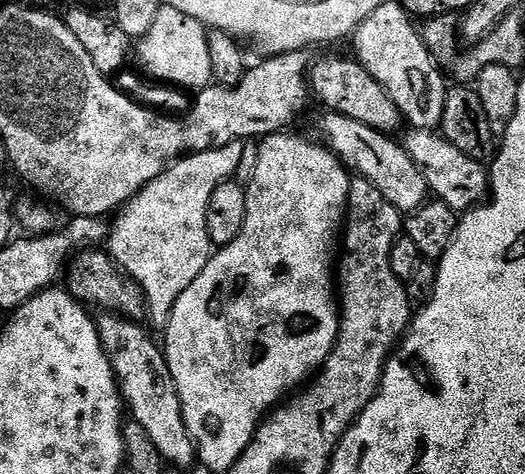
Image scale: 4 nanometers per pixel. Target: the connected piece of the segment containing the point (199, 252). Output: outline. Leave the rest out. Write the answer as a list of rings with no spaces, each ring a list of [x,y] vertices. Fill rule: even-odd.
[[[232,141],[230,144],[224,145],[220,149],[196,151],[191,155],[185,155],[173,161],[172,164],[165,169],[162,175],[158,175],[149,183],[149,185],[144,186],[144,188],[141,189],[127,205],[123,206],[123,208],[115,214],[114,220],[116,220],[116,222],[114,220],[111,222],[110,232],[106,238],[107,252],[110,254],[116,265],[118,265],[129,278],[140,285],[147,301],[147,320],[149,322],[152,321],[153,326],[151,325],[151,328],[153,330],[155,330],[154,328],[156,328],[157,331],[167,329],[168,320],[174,311],[174,303],[178,303],[178,295],[182,295],[182,291],[186,291],[186,287],[190,287],[190,283],[194,283],[194,279],[198,279],[198,275],[202,275],[206,263],[213,255],[214,246],[210,239],[210,231],[206,231],[206,207],[210,207],[210,195],[214,195],[214,191],[218,191],[220,184],[223,181],[233,180],[233,178],[237,176],[236,172],[239,171],[240,164],[244,161],[244,147],[246,147],[244,141]]]

